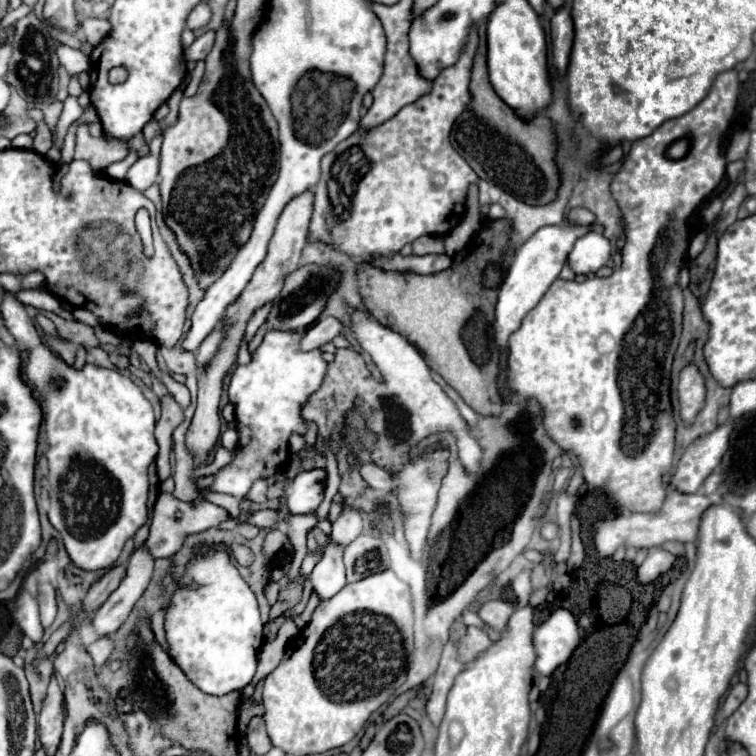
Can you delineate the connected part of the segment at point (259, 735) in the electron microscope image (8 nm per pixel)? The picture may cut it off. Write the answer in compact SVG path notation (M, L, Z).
M252 717L250 719L248 733L246 733L246 741L248 741L250 751L256 753L256 755L266 755L270 751L272 743L270 743L270 737L266 733L264 719L262 717Z

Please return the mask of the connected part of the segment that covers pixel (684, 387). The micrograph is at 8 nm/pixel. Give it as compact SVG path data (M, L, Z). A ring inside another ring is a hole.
M686 365L678 377L678 401L680 417L684 425L692 425L706 399L706 383L696 365Z

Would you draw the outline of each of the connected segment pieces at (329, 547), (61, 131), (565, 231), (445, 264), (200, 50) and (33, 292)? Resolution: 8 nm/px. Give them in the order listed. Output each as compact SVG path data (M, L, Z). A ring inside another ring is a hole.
M314 527L314 531L308 535L308 551L314 551L318 547L324 549L324 555L322 555L322 561L314 567L308 579L312 581L318 599L328 601L346 585L344 563L342 563L342 547L334 545L332 539L324 537L318 531L318 527Z
M68 96L63 101L64 108L56 125L56 131L54 131L54 147L56 149L62 149L67 130L84 112L84 109L79 105L77 99L77 97Z
M554 225L554 227L542 227L538 229L524 245L518 247L514 253L514 259L506 271L506 277L502 281L496 313L494 313L494 343L498 349L504 349L508 345L510 335L522 325L522 319L530 309L536 307L536 303L542 299L546 289L552 285L552 281L560 275L560 269L568 257L568 253L574 247L574 241L588 231L602 231L600 225Z
M422 255L422 257L392 257L388 259L370 259L372 265L380 269L390 269L390 271L414 271L420 275L428 273L438 273L450 267L452 259L448 255Z
M206 31L202 33L188 49L184 50L185 59L190 59L190 61L200 61L200 59L206 59L206 55L210 53L212 45L214 45L214 31Z
M40 287L40 289L22 289L22 291L16 291L14 297L16 297L20 303L24 303L24 305L32 305L32 307L42 309L42 311L52 311L52 313L64 317L64 319L70 319L70 321L74 319L72 313L70 313L70 311L64 311L64 309L60 307L58 299L56 299L48 289L44 289L44 287Z

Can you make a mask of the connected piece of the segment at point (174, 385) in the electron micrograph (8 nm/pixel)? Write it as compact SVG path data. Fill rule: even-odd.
M168 379L166 381L166 387L168 387L168 391L172 393L172 397L178 401L178 405L182 409L186 409L190 405L190 391L188 391L186 385L182 385L182 383L174 381L174 379Z

